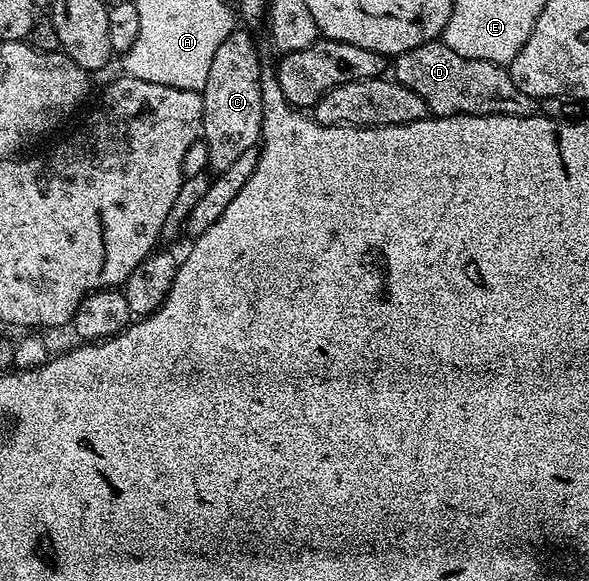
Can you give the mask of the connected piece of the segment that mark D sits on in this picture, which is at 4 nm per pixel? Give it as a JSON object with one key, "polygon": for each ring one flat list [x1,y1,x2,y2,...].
{"polygon":[[443,41,418,45,406,53,395,56,390,63,390,75,397,83,414,89,426,101,433,116,445,115,509,115,526,117,533,114,534,101,518,85,514,85,507,66,490,61,463,59]]}

